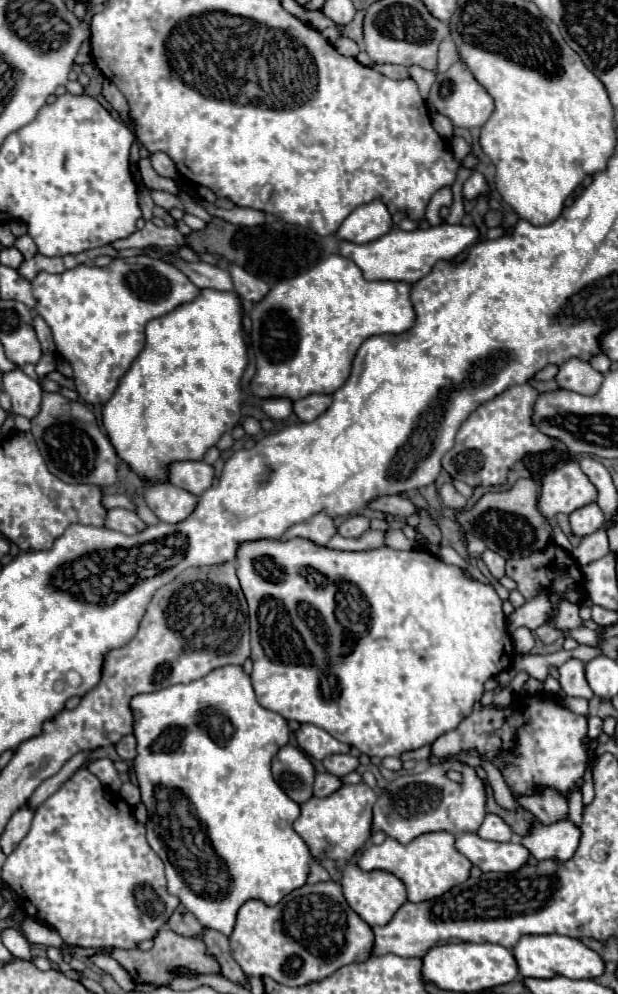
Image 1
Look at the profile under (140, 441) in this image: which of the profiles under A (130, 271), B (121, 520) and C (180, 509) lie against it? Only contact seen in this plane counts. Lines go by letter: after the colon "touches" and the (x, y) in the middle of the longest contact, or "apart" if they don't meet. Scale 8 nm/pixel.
A: touches (145, 338)
B: apart
C: touches (157, 482)

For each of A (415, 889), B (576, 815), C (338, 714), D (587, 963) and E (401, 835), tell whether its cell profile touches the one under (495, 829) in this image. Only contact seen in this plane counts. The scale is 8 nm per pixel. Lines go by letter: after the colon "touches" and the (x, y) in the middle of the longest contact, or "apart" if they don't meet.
A: apart
B: apart
C: apart
D: apart
E: touches (481, 822)

